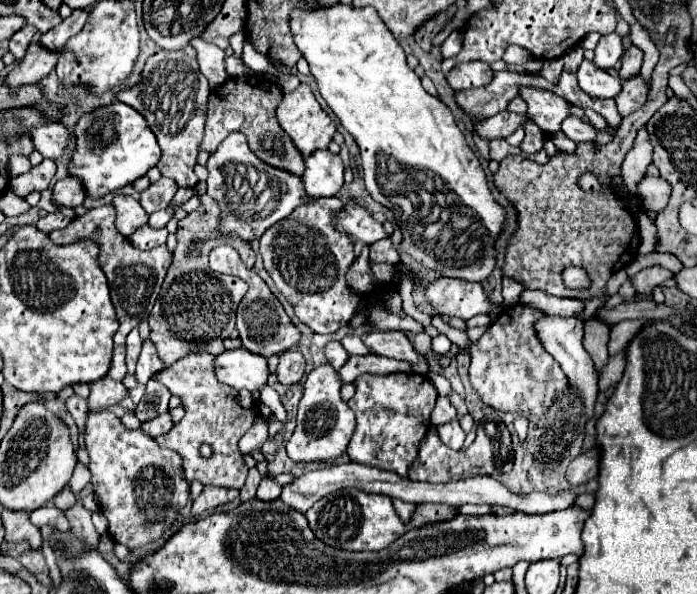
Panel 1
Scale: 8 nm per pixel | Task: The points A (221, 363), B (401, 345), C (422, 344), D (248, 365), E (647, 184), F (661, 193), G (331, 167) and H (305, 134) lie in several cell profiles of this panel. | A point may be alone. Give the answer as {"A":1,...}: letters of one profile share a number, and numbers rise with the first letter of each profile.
{"A":1,"B":2,"C":3,"D":1,"E":4,"F":4,"G":5,"H":6}

